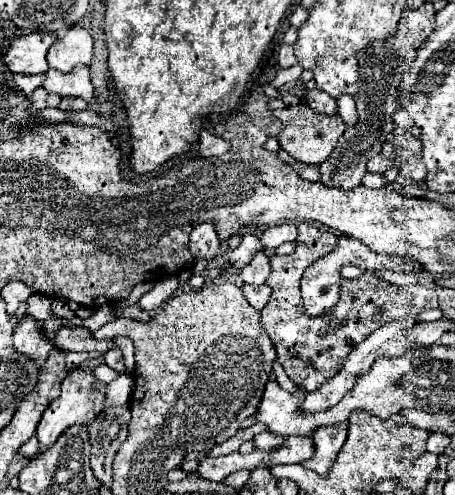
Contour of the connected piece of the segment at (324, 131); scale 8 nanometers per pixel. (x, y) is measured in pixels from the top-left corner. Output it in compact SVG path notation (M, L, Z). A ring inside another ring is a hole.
M300 102L298 106L292 106L292 108L274 110L274 116L284 124L284 130L278 134L278 142L280 142L282 150L286 150L294 160L298 160L302 164L316 164L318 166L324 160L328 160L328 156L332 154L332 150L338 144L338 138L346 130L346 124L340 116L318 114L304 102Z

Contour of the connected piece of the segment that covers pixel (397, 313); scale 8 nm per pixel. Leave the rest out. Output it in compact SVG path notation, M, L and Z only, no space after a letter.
M298 224L298 238L296 250L288 256L272 256L270 266L272 272L266 284L272 288L270 302L262 310L262 328L270 336L276 348L276 360L286 370L288 378L304 386L306 390L320 388L324 380L336 376L336 368L344 364L344 356L360 344L372 330L384 326L386 322L398 320L402 316L418 316L420 312L438 308L438 298L432 288L422 284L412 286L398 286L382 280L376 272L366 270L360 278L348 280L342 278L340 282L340 310L332 310L320 318L310 318L304 312L302 296L300 296L300 278L304 270L316 262L318 258L332 252L336 246L338 236L334 232L316 228L312 224Z

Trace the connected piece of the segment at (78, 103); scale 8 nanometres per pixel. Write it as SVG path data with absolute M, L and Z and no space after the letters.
M66 96L66 98L62 98L60 108L62 108L62 110L70 110L70 112L74 112L74 110L86 110L86 108L88 108L88 104L86 104L84 100L80 100L80 98Z

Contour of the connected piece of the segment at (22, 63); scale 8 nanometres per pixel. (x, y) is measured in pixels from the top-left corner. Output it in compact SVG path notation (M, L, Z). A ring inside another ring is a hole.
M32 32L26 36L16 38L6 56L4 62L10 68L10 72L16 74L40 74L48 70L46 52L56 42L56 34L52 32Z

